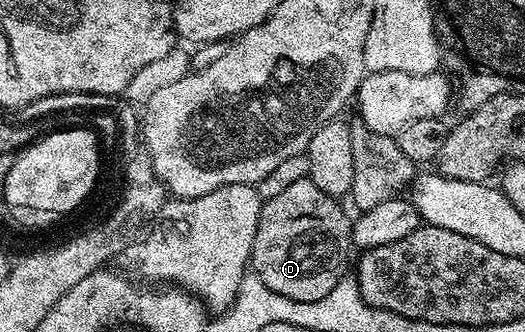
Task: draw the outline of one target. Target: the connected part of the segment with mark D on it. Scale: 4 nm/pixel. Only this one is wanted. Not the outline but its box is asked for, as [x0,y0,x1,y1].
[249,177,353,302]

